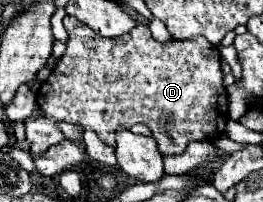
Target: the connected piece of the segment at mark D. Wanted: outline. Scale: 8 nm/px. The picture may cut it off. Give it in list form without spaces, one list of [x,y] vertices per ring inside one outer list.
[[[65,16],[63,24],[69,34],[67,50],[53,68],[49,80],[43,82],[37,92],[37,104],[41,114],[25,122],[25,136],[31,144],[33,156],[39,156],[49,146],[63,142],[63,132],[59,130],[61,122],[91,128],[109,146],[113,146],[113,136],[119,128],[131,128],[133,124],[141,122],[151,130],[163,156],[183,154],[187,144],[193,140],[215,140],[221,136],[227,124],[227,90],[223,86],[221,54],[209,40],[197,36],[191,40],[161,44],[151,36],[147,24],[137,24],[131,32],[119,38],[103,38],[87,24],[71,16]]]

